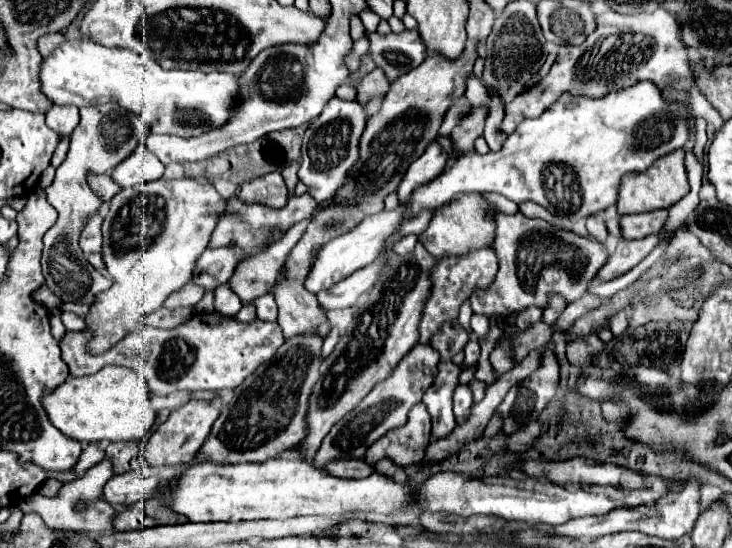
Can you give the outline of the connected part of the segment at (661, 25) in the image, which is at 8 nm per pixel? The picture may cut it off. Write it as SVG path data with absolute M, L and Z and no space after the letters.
M662 8L638 16L618 14L612 10L600 12L596 14L596 30L580 46L560 46L550 74L538 86L522 92L510 104L506 104L502 130L510 134L524 118L540 116L552 106L554 100L558 100L562 92L600 98L640 80L654 82L662 94L666 94L666 100L688 106L686 90L694 86L694 76L688 66L688 48L680 42L680 26L676 16Z

